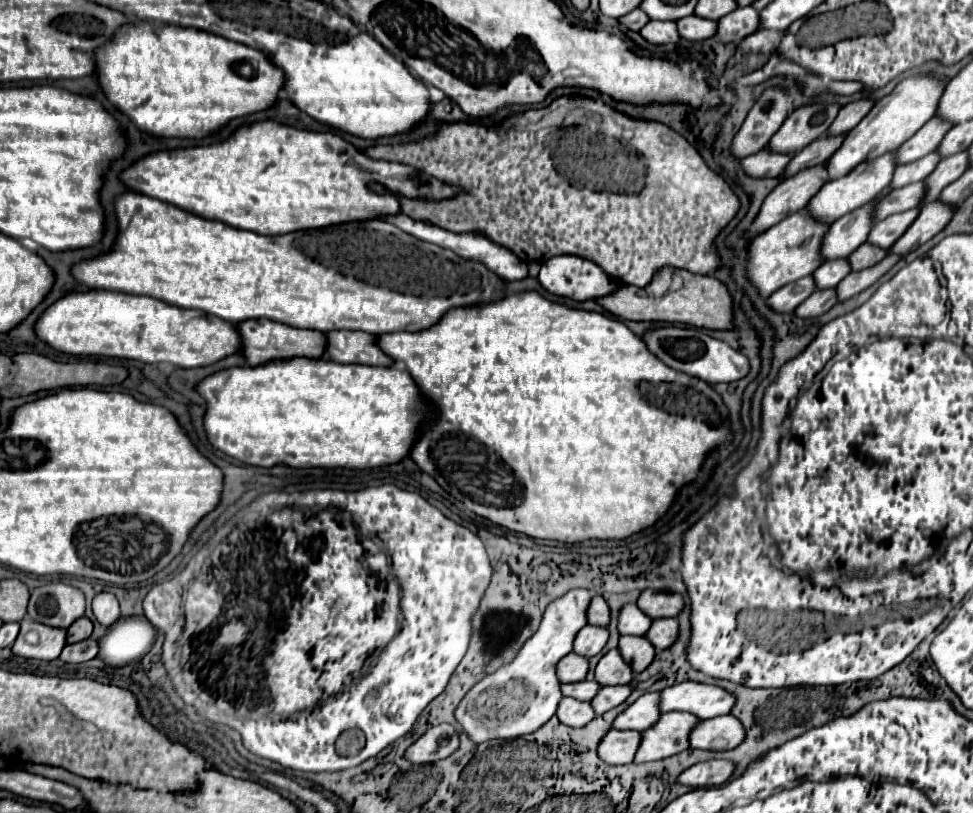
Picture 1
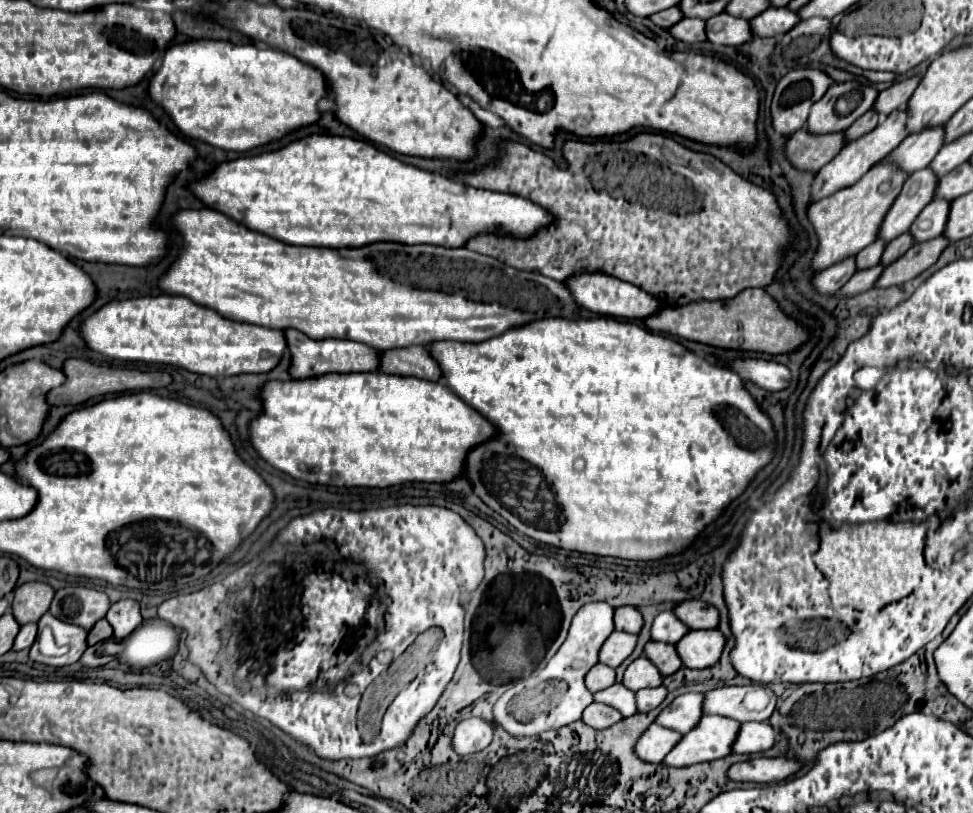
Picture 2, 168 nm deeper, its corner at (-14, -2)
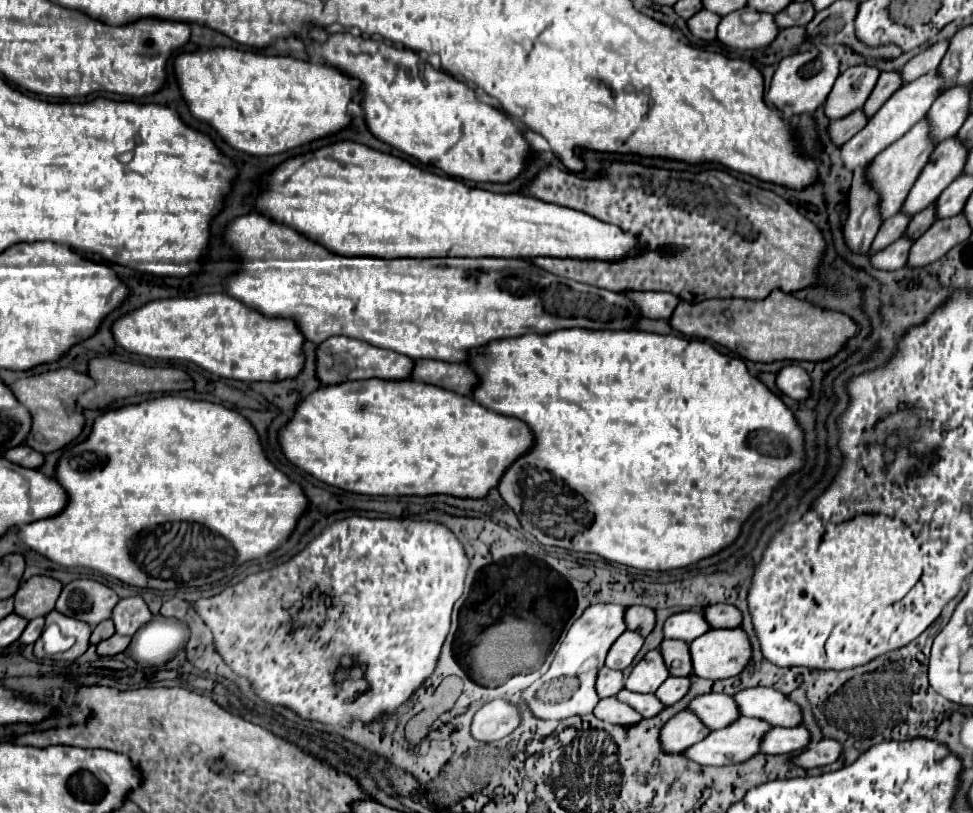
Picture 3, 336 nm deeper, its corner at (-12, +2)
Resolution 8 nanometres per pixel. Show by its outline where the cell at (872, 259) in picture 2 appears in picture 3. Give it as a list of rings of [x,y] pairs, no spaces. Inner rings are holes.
[[[902,212],[896,214],[896,216],[892,216],[890,220],[886,220],[880,226],[880,230],[878,230],[878,234],[876,234],[874,242],[872,242],[872,252],[880,252],[886,246],[890,246],[892,242],[896,242],[902,236],[902,232],[906,230],[908,222],[910,222],[910,218],[906,214],[902,214]]]

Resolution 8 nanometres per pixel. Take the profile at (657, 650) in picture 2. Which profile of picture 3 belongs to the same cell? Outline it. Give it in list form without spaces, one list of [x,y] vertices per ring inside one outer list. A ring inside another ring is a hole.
[[[664,640],[660,644],[660,652],[670,676],[688,676],[690,668],[690,652],[688,644],[682,640]]]

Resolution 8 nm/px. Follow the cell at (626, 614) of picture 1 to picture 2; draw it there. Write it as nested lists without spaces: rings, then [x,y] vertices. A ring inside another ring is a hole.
[[[662,612],[656,616],[654,624],[652,624],[652,640],[658,642],[668,642],[668,644],[678,644],[678,640],[688,634],[688,626],[682,624],[682,620],[678,620],[678,616],[674,612]]]

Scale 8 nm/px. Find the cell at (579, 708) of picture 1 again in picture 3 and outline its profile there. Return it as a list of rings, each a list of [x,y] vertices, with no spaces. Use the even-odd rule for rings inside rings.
[[[602,698],[594,708],[594,716],[604,722],[620,724],[620,726],[630,726],[630,724],[636,724],[638,720],[642,720],[642,716],[638,712],[634,712],[634,708],[618,702],[616,698]]]

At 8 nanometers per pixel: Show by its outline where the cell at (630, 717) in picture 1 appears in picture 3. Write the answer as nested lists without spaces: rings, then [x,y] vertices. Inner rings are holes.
[[[702,694],[702,696],[696,696],[688,704],[686,710],[696,714],[698,720],[710,730],[718,730],[718,728],[730,724],[730,720],[738,718],[738,708],[736,708],[734,700],[728,694]]]

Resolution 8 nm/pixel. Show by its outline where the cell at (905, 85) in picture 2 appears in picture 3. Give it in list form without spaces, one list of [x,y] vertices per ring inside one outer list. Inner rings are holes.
[[[948,40],[946,42],[938,42],[934,46],[930,46],[928,50],[922,50],[918,56],[914,56],[900,72],[902,76],[902,84],[910,84],[914,80],[918,80],[924,74],[932,74],[936,72],[942,56],[948,50]]]

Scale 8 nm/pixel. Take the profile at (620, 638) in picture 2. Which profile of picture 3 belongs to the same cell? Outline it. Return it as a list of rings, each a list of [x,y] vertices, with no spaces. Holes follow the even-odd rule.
[[[632,630],[622,632],[622,636],[618,636],[614,646],[608,650],[606,666],[612,670],[624,670],[626,666],[632,664],[642,644],[644,644],[644,638],[638,636],[638,632],[632,632]]]

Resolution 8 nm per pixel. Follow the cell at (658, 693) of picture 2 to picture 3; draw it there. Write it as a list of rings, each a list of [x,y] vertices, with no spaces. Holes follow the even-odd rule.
[[[670,676],[668,680],[662,682],[662,686],[654,692],[654,696],[658,700],[662,700],[662,704],[670,706],[674,702],[678,702],[686,692],[688,692],[688,686],[690,686],[690,680],[688,678],[674,678]]]

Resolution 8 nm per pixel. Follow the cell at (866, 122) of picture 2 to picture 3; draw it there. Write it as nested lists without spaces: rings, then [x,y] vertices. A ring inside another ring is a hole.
[[[882,72],[880,78],[878,78],[878,82],[876,82],[876,88],[872,90],[870,98],[866,100],[862,112],[864,112],[868,118],[872,118],[872,116],[880,110],[880,106],[882,106],[900,86],[902,86],[902,82],[900,82],[900,72]]]

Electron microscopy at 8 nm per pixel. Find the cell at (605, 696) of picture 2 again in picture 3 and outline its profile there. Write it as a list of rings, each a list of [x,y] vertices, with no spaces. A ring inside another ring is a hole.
[[[622,688],[618,694],[616,694],[616,700],[632,706],[636,712],[640,712],[644,718],[650,718],[650,716],[656,716],[664,704],[658,702],[656,696],[652,694],[638,694],[638,692],[630,692],[626,688]]]

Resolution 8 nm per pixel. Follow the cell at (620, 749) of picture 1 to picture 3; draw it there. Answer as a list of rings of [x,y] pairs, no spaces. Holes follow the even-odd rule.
[[[684,710],[684,712],[678,712],[660,728],[658,742],[664,752],[670,752],[670,754],[682,752],[682,748],[688,748],[690,744],[696,744],[698,740],[702,740],[706,732],[710,730],[704,728],[704,724],[700,724],[700,720],[696,720],[692,712]]]

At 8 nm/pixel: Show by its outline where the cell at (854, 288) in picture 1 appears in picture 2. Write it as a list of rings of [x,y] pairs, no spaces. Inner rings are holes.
[[[936,236],[926,242],[916,242],[904,256],[900,256],[900,260],[886,266],[886,270],[880,276],[880,280],[876,282],[876,286],[888,288],[888,286],[904,284],[904,282],[916,278],[918,274],[928,270],[932,264],[936,264],[936,260],[940,258],[940,252],[944,252],[944,248],[948,244],[950,244],[950,240],[946,236]]]

